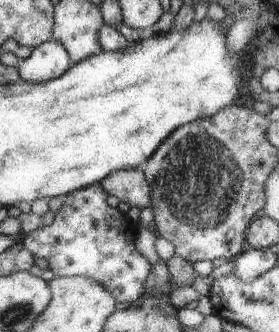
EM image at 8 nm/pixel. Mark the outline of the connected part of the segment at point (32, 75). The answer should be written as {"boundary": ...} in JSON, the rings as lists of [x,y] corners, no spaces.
{"boundary":[[[50,40],[33,48],[28,58],[20,59],[17,69],[20,80],[38,84],[62,76],[72,65],[64,45]]]}

